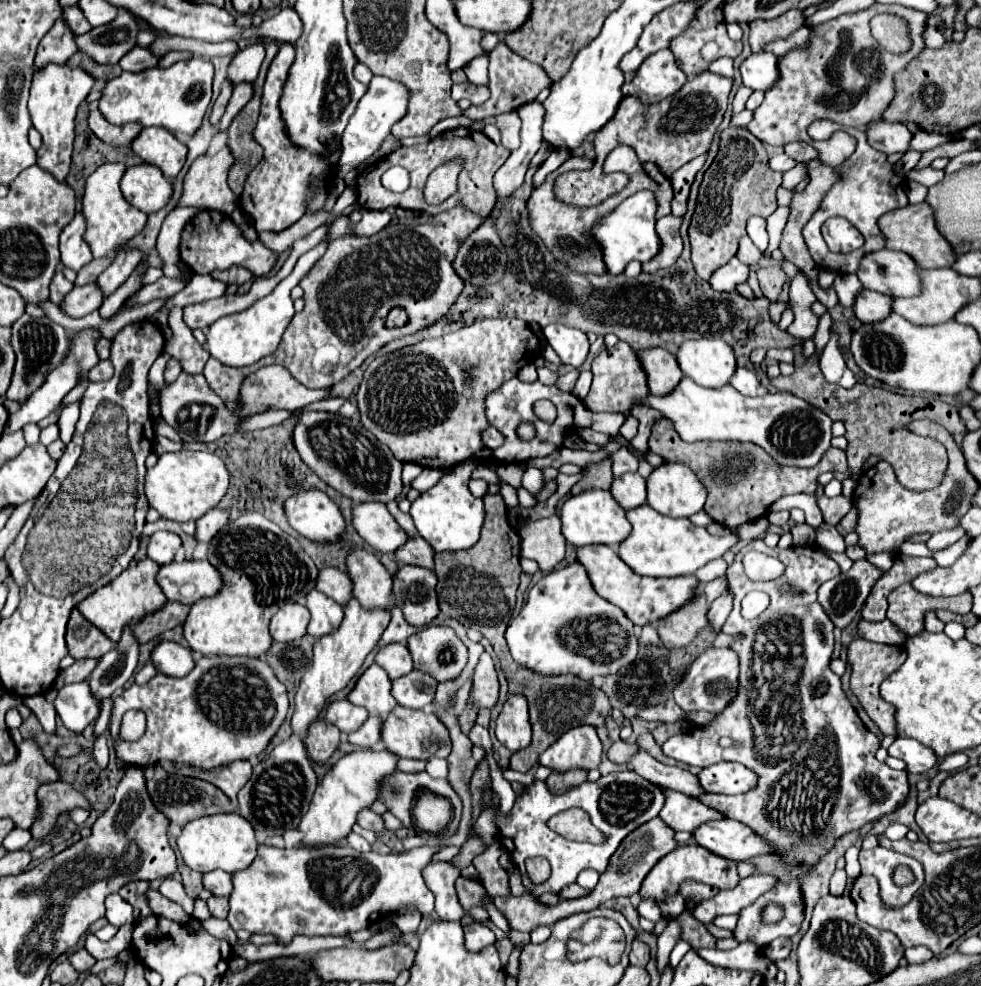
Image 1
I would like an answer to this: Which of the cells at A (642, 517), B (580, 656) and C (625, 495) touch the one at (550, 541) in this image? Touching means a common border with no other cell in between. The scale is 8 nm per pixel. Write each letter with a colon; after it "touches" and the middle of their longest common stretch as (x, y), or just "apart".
A: apart
B: touches (549, 571)
C: apart

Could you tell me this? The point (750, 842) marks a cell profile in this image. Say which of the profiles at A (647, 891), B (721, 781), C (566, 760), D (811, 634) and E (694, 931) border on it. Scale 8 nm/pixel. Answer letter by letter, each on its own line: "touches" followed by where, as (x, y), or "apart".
A: touches (713, 853)
B: apart
C: apart
D: touches (753, 831)
E: apart

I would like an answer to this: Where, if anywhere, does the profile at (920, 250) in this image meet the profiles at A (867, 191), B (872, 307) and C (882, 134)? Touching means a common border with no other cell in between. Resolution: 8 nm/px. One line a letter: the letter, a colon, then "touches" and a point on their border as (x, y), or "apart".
A: touches (882, 215)
B: apart
C: apart

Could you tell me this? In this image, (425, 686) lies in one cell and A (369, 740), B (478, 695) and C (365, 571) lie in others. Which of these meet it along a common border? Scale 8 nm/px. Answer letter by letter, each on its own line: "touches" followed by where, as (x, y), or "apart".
A: apart
B: apart
C: apart

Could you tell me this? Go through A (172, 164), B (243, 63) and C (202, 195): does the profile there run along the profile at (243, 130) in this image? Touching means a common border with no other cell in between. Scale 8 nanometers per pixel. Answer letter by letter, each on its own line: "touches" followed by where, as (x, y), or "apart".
A: apart
B: touches (261, 64)
C: touches (228, 172)

